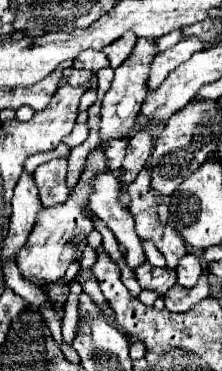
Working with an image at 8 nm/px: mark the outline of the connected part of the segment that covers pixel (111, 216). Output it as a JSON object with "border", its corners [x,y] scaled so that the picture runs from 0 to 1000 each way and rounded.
{"border":[[[500,461],[437,472],[392,558],[518,628],[527,650],[572,666],[563,698],[590,725],[608,725],[626,709],[653,709],[653,682],[635,644],[608,628],[599,580],[536,558],[536,488]]]}

